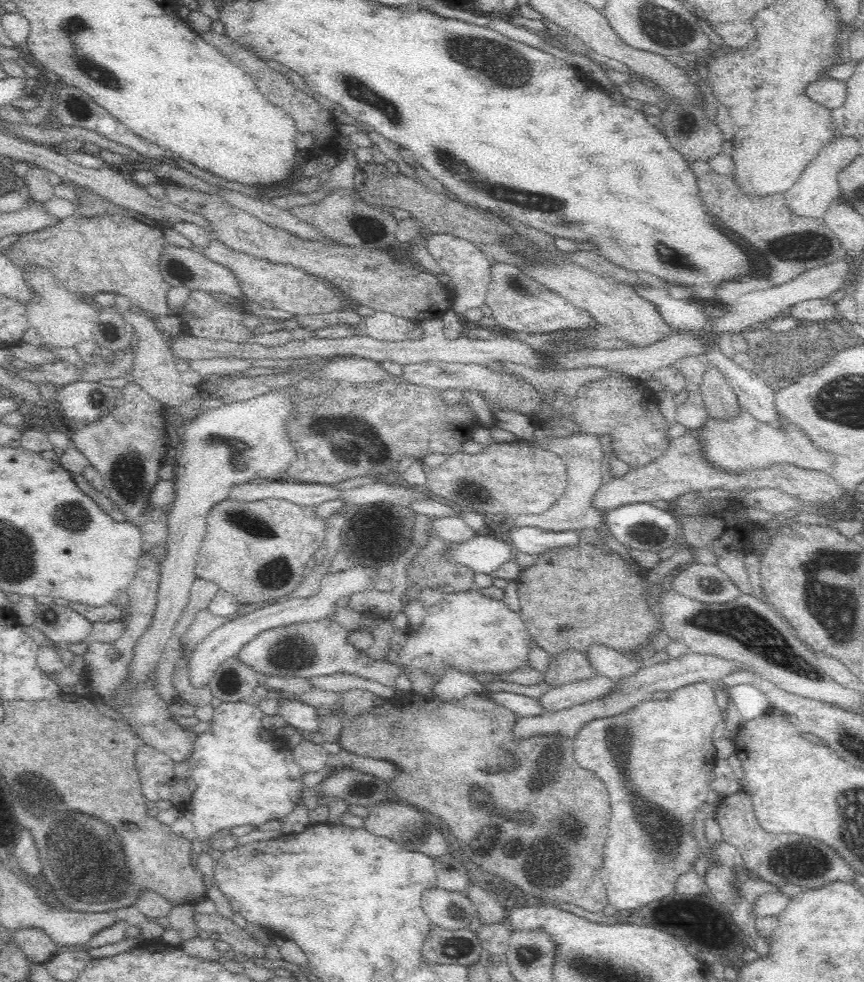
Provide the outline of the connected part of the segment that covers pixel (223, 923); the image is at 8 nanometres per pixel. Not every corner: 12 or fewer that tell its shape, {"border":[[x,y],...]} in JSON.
{"border":[[194,910],[204,935],[218,933],[236,956],[263,959],[266,949],[219,913]]}

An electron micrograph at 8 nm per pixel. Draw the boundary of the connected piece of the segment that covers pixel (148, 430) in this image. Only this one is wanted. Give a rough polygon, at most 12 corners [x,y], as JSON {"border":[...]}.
{"border":[[130,380],[70,439],[106,484],[142,550],[166,554],[151,512],[170,447],[164,406]]}

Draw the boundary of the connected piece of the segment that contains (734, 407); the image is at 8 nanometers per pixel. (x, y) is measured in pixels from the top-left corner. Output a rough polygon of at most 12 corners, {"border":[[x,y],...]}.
{"border":[[707,363],[699,391],[707,414],[732,418],[738,401],[724,375]]}

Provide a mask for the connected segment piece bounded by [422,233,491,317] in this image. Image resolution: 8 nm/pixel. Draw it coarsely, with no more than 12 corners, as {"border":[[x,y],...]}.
{"border":[[429,234],[422,242],[455,286],[451,308],[479,307],[491,262],[470,241]]}

